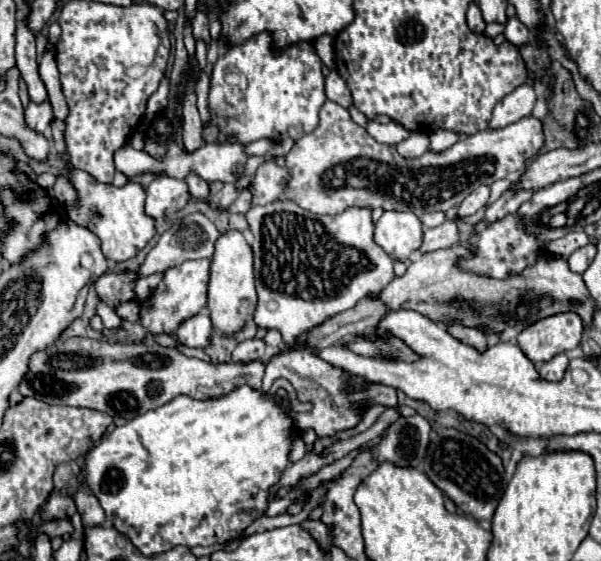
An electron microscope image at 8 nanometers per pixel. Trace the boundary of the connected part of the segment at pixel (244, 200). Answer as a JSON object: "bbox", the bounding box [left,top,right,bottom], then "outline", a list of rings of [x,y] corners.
{"bbox":[223,189,251,213],"outline":[[[245,189],[229,207],[223,207],[223,209],[229,213],[247,213],[249,207],[251,207],[251,193]]]}

